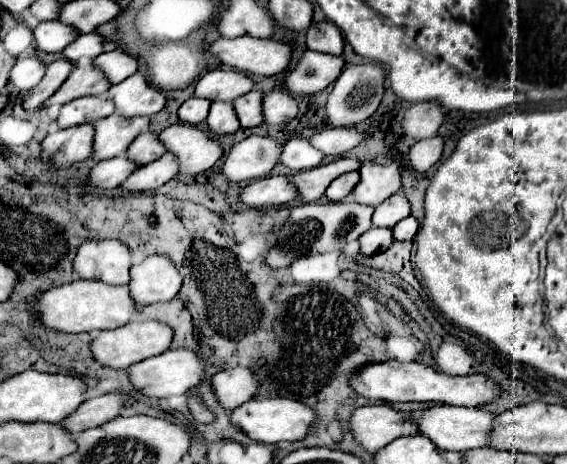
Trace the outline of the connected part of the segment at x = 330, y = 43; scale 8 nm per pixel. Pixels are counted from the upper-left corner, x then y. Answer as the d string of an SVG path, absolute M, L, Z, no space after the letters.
M327 21L313 23L307 29L307 49L327 53L327 55L341 55L343 53L341 31Z

